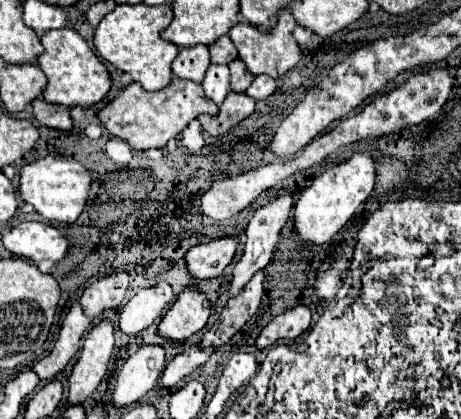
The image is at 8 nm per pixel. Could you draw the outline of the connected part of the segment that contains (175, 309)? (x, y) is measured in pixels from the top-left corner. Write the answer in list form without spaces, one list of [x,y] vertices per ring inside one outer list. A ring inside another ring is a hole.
[[[195,289],[183,291],[173,307],[165,313],[163,321],[157,327],[157,335],[165,341],[177,343],[189,339],[193,333],[201,331],[209,317],[209,301],[207,297]]]

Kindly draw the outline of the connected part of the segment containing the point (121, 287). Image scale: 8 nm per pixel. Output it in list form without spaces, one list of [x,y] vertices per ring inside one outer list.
[[[115,273],[91,283],[79,299],[83,313],[89,319],[95,319],[107,309],[117,309],[125,299],[125,289],[127,289],[127,273]]]

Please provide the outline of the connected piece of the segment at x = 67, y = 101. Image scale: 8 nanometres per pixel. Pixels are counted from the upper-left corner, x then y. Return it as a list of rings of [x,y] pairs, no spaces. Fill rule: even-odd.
[[[55,29],[47,31],[41,37],[45,53],[39,55],[39,67],[47,75],[47,87],[43,97],[47,103],[63,107],[93,107],[99,103],[111,89],[111,75],[107,67],[97,59],[87,41],[73,29]]]

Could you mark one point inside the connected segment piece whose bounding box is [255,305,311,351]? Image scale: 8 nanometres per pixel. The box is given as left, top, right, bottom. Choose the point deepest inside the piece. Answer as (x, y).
(290, 325)

